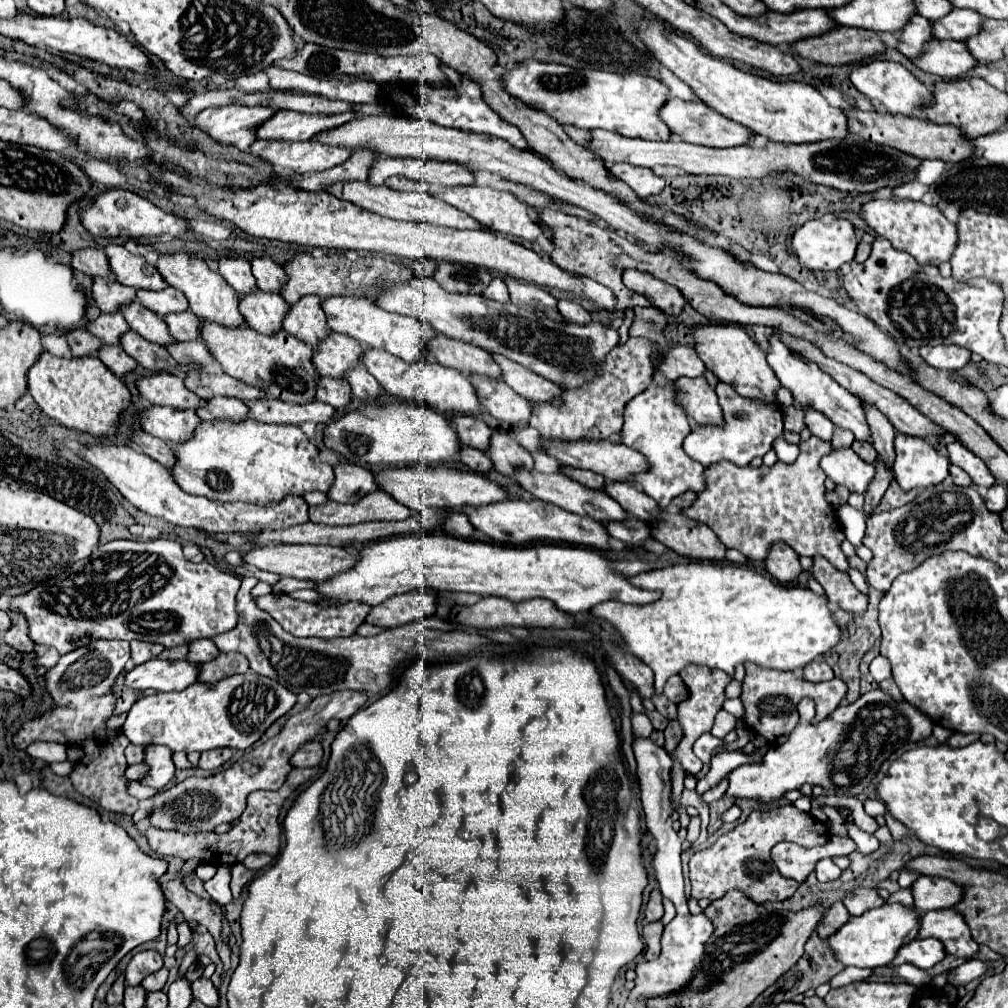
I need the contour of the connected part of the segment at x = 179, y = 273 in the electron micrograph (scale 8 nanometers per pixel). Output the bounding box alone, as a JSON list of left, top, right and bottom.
[155,253,245,327]

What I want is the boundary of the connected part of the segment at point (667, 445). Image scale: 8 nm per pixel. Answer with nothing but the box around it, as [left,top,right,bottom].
[621,383,705,509]

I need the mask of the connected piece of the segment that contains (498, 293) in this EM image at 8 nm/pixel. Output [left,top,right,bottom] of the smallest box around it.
[483,277,509,303]

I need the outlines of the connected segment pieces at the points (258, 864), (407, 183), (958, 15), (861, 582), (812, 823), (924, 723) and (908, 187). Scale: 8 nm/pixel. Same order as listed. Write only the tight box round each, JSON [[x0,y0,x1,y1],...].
[[243,853,271,871],[385,177,429,191],[931,9,983,41],[848,568,869,595],[689,805,831,903],[729,689,933,801],[891,181,929,201]]

